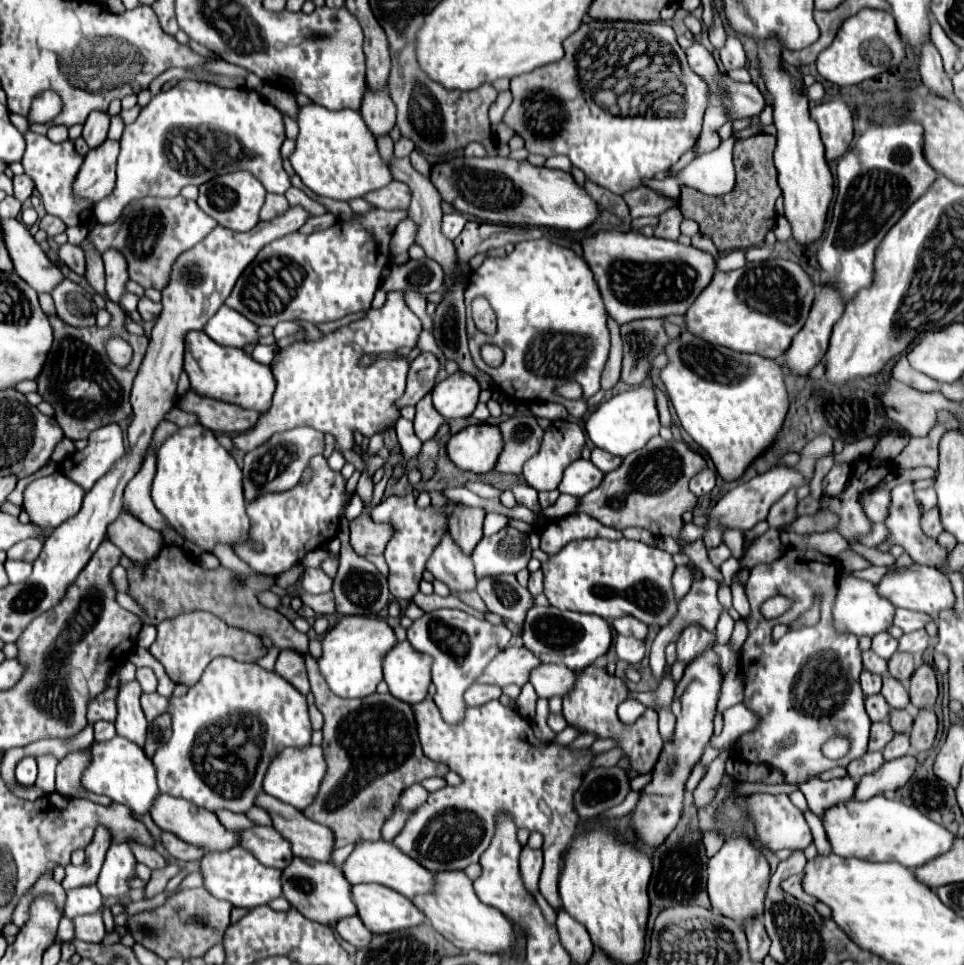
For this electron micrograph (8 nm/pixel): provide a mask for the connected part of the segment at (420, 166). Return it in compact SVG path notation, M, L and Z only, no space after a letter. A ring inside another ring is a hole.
M412 152L410 154L410 162L414 164L414 168L418 170L418 172L422 172L426 178L430 178L430 174L432 174L432 168L430 168L430 164L426 162L426 158L420 154L420 152Z

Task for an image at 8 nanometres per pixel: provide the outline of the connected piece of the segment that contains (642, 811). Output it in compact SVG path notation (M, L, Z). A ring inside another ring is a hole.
M710 644L694 662L690 662L682 680L676 686L676 698L672 702L672 712L678 718L676 730L674 730L676 740L674 744L664 744L660 760L654 766L654 778L642 790L642 800L634 808L632 826L646 844L652 844L652 846L662 844L662 840L674 830L680 818L684 782L712 738L712 720L720 698L720 686L722 686L720 658L714 652L714 644Z

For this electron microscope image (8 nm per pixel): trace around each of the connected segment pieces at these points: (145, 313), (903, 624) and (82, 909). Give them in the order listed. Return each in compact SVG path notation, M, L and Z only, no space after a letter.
M140 298L138 312L140 312L142 320L156 320L160 316L160 312L162 312L162 304L160 302L152 302L150 298Z
M896 608L896 614L894 614L894 626L902 628L902 632L912 632L912 630L924 628L928 620L932 620L932 616L922 614L922 612L904 610L904 608Z
M92 884L88 888L76 888L66 892L66 906L64 916L74 918L78 914L92 914L102 906L102 894Z

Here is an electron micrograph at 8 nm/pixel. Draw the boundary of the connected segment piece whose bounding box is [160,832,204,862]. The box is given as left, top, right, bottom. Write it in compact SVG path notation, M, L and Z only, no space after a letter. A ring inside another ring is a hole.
M162 832L160 834L160 842L164 844L164 848L168 850L168 854L176 860L200 860L204 856L204 850L200 848L194 848L192 844L186 844L184 840L180 840L178 836L170 834L170 832Z

